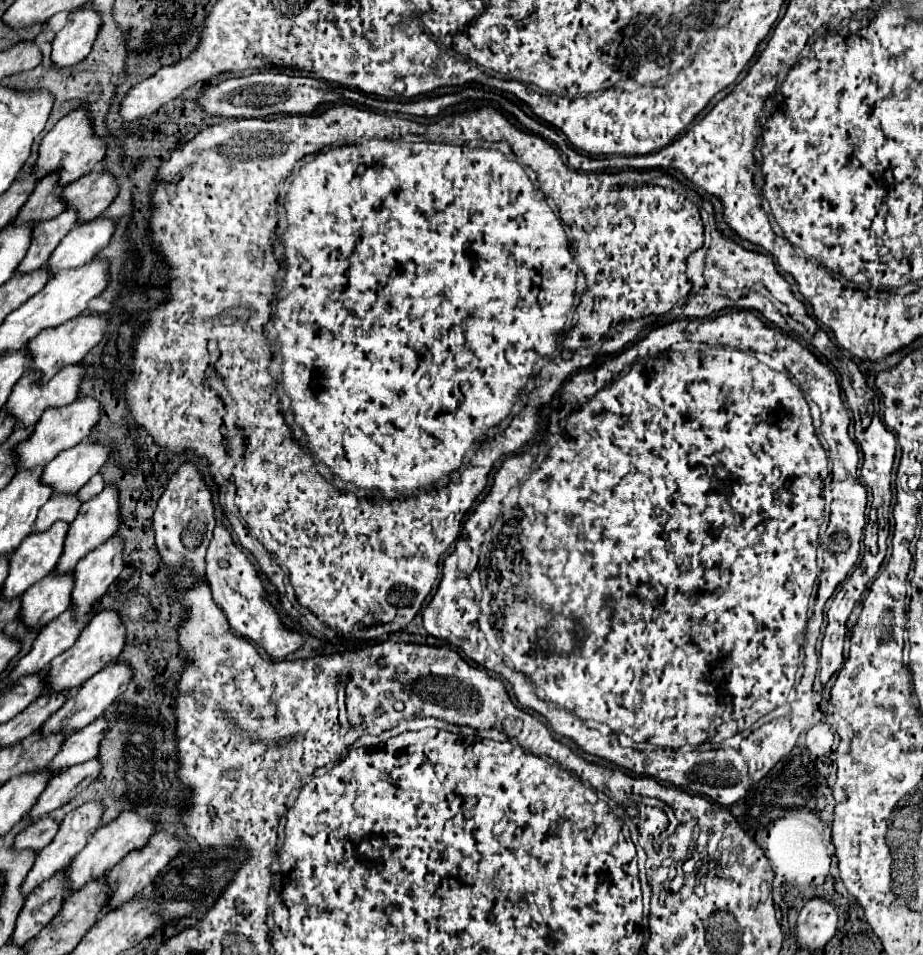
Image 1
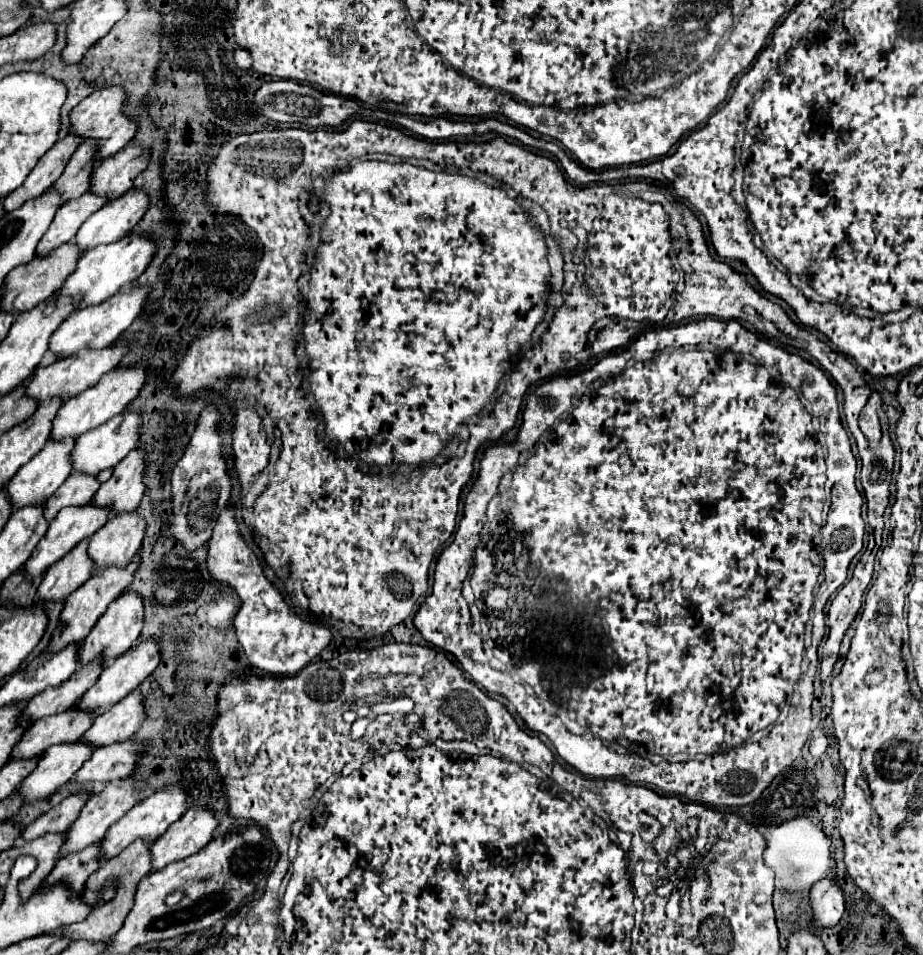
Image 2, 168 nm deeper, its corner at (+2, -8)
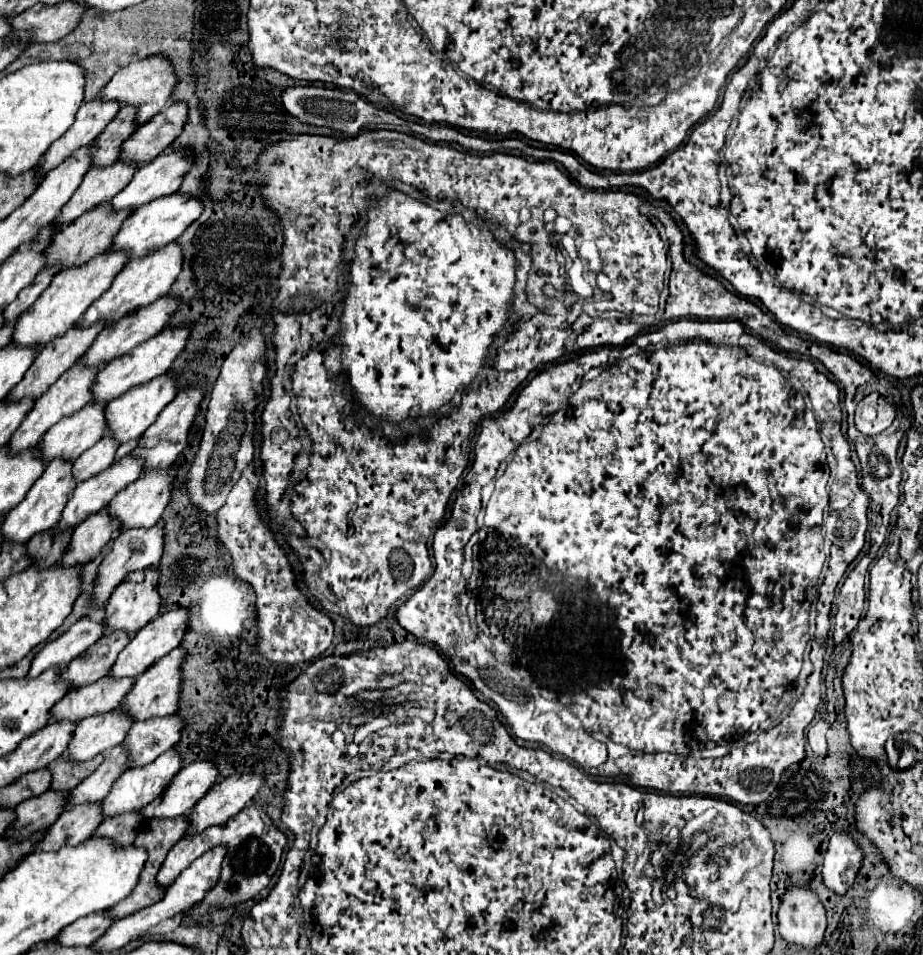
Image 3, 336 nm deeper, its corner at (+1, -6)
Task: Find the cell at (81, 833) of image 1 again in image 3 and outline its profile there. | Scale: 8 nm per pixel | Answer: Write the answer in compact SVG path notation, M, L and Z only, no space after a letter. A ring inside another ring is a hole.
M165 751L163 755L159 755L153 763L143 765L143 767L135 767L135 769L127 769L121 777L117 777L117 781L113 783L109 795L101 801L101 813L103 817L115 817L121 813L129 813L129 811L137 811L143 805L149 805L155 797L163 795L163 789L167 789L171 777L181 769L179 765L179 755L175 755L175 751Z

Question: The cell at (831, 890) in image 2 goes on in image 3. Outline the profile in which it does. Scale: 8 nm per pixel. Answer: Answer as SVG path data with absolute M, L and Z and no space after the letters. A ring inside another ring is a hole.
M837 833L829 841L829 849L825 853L823 863L823 885L833 891L835 895L845 895L859 871L863 851L855 845L855 841L845 835Z

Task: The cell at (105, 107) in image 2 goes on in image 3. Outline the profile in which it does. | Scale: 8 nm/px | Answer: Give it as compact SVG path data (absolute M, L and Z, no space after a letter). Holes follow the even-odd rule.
M147 57L143 61L137 61L137 63L131 63L123 69L119 69L113 79L103 87L101 91L101 97L103 101L119 101L121 107L125 105L131 105L135 107L135 125L143 125L147 123L153 115L157 115L159 111L165 109L169 97L171 97L171 91L173 91L173 85L175 85L175 75L173 75L173 69L171 65L167 63L167 59L163 57Z

